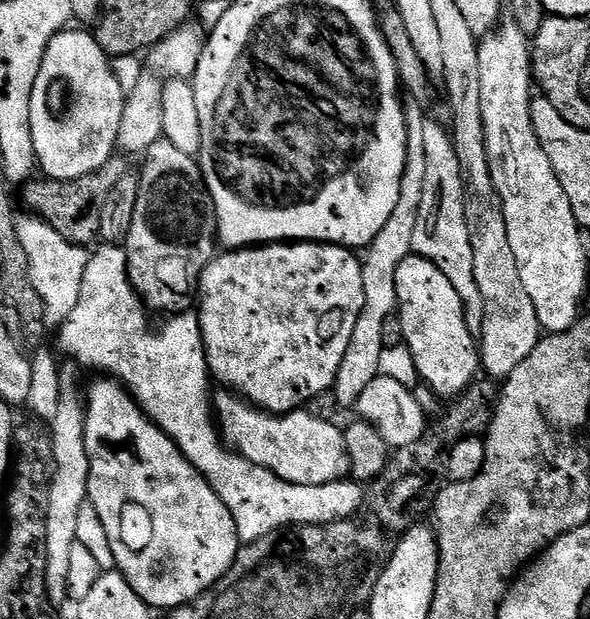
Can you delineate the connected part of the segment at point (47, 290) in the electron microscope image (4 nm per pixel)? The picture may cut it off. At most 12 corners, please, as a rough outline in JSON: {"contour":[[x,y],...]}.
{"contour":[[17,217],[45,327],[70,320],[89,251]]}

